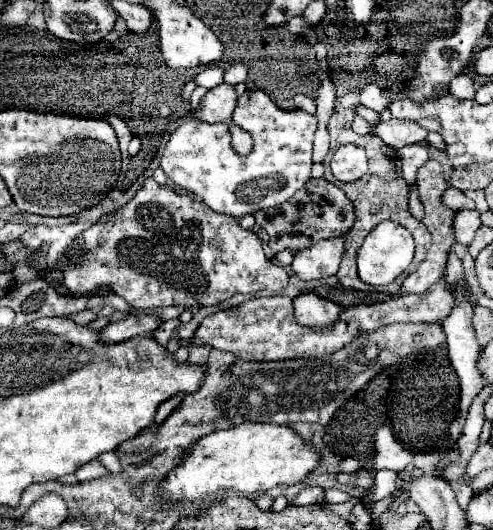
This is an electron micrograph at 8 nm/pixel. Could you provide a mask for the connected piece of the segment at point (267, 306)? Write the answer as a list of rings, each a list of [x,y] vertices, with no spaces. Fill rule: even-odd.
[[[443,280],[433,284],[423,294],[409,294],[391,298],[377,304],[353,306],[341,312],[339,320],[331,328],[305,328],[299,326],[293,318],[293,304],[289,296],[273,296],[273,298],[253,298],[235,308],[221,310],[217,314],[207,316],[199,328],[195,330],[191,344],[193,346],[211,346],[223,352],[233,352],[241,360],[253,362],[271,362],[271,360],[293,360],[293,358],[317,358],[339,348],[347,346],[351,340],[373,332],[385,324],[393,322],[441,322],[453,308],[453,296],[445,288]]]

